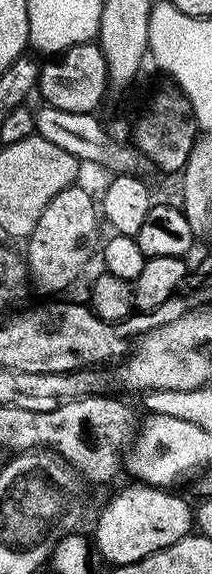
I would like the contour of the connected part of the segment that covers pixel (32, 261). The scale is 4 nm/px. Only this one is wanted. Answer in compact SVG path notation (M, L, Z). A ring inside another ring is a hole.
M73 185L64 190L60 191L58 195L51 199L50 203L44 209L44 213L42 213L42 217L38 220L38 225L35 226L34 231L31 236L26 239L26 245L28 245L28 259L26 255L26 267L29 272L32 271L34 274L40 278L41 285L50 290L50 291L64 291L66 289L70 289L72 287L82 287L90 282L92 282L99 273L102 273L103 270L103 244L104 237L100 235L100 227L102 228L100 217L98 214L98 205L96 205L91 197L91 195L82 187L81 185Z

